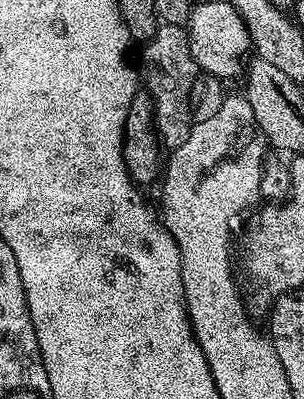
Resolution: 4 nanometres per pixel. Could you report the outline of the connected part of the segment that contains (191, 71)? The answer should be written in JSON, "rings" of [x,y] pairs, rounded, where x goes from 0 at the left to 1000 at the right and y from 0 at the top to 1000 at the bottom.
{"rings":[[[526,55],[503,93],[480,100],[467,118],[464,208],[510,256],[510,321],[523,336],[523,356],[539,371],[572,373],[622,346],[635,316],[622,223],[635,223],[635,203],[658,185],[661,170],[628,130],[628,95],[612,65],[586,68]]]}

